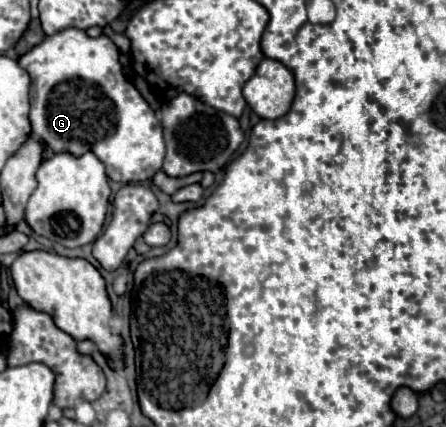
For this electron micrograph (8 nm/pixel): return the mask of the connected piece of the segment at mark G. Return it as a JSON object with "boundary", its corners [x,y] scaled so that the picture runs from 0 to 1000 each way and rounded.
{"boundary":[[[177,66],[105,84],[43,136],[70,178],[70,300],[119,356],[182,365],[204,351],[258,426],[330,426],[365,389],[370,333],[361,286],[294,192],[276,178],[267,117],[235,80],[200,89]]]}

